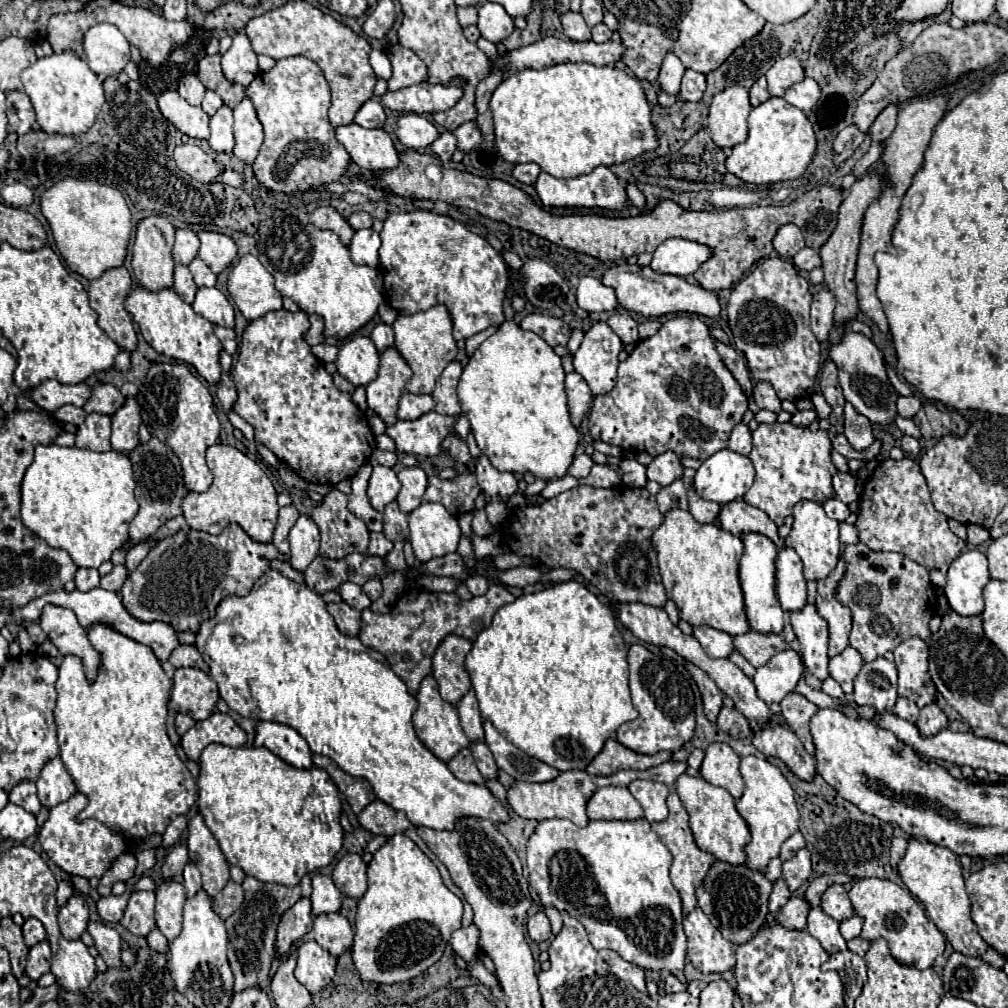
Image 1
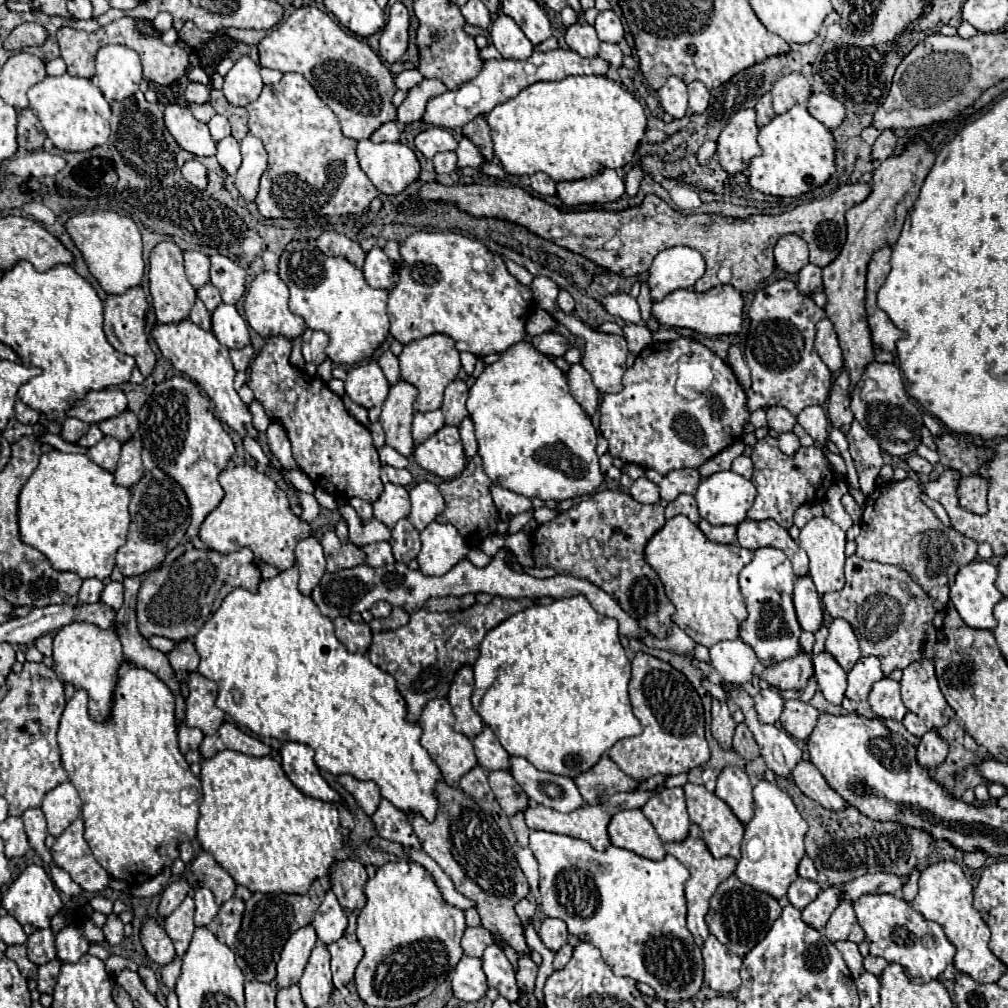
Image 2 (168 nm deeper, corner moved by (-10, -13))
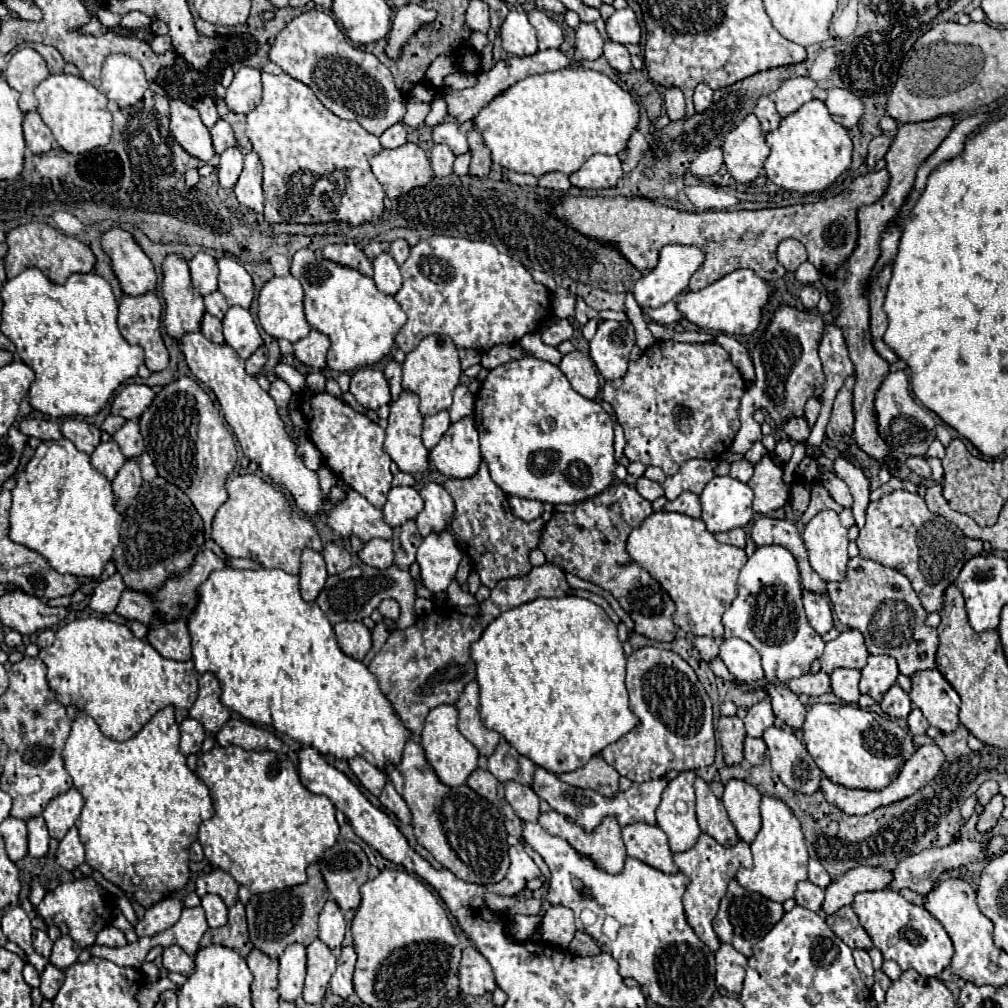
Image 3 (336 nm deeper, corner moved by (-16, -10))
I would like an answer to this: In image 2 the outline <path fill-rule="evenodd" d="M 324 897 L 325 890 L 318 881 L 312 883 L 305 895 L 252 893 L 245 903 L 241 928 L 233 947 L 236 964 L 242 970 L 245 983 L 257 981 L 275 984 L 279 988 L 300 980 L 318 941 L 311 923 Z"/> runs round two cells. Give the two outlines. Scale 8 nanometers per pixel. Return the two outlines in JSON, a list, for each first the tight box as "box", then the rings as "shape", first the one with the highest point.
[{"box":[233,881,325,984],"shape":[[[318,881],[312,883],[312,887],[305,895],[252,893],[245,903],[241,928],[233,947],[236,964],[242,970],[245,983],[257,981],[263,984],[274,984],[284,944],[299,928],[312,923],[324,897],[325,890]]]},{"box":[274,923,318,988],"shape":[[[311,923],[302,926],[288,938],[277,965],[274,981],[276,988],[291,986],[300,980],[312,955],[312,949],[316,946],[316,941],[318,941],[318,935]]]}]

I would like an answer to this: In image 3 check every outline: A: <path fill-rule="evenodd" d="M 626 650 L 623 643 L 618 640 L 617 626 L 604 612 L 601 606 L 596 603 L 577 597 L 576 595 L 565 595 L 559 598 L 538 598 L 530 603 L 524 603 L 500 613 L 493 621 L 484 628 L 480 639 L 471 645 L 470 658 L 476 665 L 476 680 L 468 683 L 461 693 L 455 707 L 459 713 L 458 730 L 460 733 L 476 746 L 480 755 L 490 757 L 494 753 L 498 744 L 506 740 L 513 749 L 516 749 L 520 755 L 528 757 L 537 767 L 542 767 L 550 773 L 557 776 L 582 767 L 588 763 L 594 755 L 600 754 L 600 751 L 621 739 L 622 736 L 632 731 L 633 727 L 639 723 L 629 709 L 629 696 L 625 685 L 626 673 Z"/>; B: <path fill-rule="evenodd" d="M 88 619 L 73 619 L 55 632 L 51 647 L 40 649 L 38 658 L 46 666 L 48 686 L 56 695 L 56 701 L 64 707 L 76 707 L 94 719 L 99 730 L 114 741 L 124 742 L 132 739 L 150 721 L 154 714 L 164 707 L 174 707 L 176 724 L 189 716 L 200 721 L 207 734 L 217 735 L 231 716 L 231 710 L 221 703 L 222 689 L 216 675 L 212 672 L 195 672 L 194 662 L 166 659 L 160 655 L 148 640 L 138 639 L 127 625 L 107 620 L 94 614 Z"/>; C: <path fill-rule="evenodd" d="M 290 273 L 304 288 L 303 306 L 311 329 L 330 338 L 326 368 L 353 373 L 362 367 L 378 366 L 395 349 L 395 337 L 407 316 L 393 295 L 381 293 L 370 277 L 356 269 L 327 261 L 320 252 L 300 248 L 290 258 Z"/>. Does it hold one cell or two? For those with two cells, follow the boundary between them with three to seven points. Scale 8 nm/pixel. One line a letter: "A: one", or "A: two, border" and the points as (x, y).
A: two, border (475, 680), (478, 687), (480, 720), (487, 728), (495, 730), (503, 739)
B: two, border (200, 674), (197, 680), (198, 691), (189, 707), (189, 715)
C: one

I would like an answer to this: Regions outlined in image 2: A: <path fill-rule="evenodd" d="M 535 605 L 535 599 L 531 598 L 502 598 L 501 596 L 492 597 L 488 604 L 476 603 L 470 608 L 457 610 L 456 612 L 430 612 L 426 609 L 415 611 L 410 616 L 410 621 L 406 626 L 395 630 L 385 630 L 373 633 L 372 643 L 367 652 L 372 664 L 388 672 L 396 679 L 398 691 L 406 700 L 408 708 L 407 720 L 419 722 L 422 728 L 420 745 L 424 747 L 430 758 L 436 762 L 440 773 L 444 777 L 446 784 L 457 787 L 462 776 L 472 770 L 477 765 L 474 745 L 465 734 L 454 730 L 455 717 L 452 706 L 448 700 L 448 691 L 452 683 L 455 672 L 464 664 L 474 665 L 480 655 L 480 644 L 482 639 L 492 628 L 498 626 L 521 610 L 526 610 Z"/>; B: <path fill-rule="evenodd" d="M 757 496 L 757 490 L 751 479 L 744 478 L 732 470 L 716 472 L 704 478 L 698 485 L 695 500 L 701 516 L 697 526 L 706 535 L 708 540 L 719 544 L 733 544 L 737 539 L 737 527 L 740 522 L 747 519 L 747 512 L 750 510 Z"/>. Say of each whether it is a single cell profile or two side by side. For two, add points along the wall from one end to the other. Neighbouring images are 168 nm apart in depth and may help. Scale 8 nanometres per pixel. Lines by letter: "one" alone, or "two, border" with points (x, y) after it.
A: two, border (446, 697), (434, 697), (431, 699), (423, 707), (417, 720)
B: two, border (701, 519), (707, 519), (714, 524), (725, 523), (736, 527)

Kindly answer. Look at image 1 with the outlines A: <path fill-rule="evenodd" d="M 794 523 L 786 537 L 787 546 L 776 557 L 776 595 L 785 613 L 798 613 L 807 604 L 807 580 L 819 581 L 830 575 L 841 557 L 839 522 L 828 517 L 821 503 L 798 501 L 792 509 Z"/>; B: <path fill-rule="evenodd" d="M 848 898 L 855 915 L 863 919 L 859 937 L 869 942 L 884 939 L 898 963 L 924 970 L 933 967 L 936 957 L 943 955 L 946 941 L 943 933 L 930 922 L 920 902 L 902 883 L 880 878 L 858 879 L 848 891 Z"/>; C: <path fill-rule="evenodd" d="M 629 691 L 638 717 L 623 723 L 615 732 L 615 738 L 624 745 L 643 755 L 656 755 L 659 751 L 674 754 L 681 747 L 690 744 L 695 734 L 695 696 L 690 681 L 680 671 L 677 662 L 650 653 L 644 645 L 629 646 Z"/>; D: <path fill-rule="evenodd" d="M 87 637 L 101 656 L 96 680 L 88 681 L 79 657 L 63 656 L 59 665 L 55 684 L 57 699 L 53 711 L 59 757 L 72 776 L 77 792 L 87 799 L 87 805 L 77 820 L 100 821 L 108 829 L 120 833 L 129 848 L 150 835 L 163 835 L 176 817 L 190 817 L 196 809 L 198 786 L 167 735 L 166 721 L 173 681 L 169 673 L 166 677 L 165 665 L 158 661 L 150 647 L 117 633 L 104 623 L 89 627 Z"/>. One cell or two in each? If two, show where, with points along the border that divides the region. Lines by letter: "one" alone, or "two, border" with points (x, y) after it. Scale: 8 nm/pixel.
A: two, border (787, 546), (799, 557), (802, 564), (802, 573), (806, 580)
B: one
C: one
D: one

